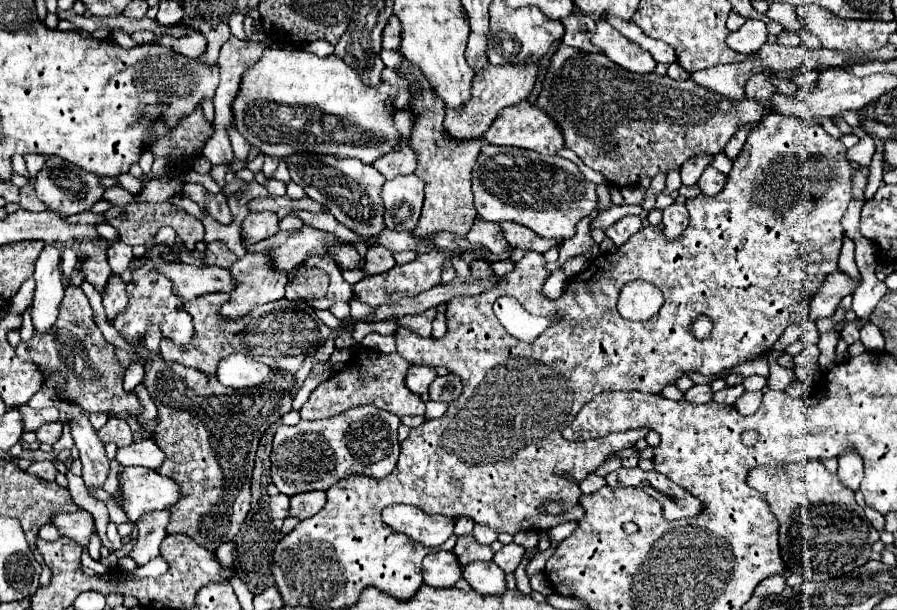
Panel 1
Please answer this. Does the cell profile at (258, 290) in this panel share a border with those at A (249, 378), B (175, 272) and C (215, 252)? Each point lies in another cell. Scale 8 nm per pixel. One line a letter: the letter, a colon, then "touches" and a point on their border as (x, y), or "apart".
A: apart
B: touches (232, 278)
C: touches (233, 263)

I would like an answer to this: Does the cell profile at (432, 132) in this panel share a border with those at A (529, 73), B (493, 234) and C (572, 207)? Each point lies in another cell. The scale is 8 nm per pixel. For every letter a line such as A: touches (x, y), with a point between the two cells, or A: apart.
A: touches (450, 136)
B: touches (471, 226)
C: touches (470, 180)

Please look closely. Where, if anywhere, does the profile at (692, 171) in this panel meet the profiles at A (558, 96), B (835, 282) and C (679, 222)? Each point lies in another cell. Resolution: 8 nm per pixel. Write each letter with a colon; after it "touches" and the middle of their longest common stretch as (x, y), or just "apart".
A: touches (693, 156)
B: apart
C: apart

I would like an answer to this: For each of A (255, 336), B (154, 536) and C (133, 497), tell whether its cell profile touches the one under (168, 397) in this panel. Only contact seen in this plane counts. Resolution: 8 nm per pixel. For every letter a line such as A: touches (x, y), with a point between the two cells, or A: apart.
A: touches (184, 365)
B: touches (169, 520)
C: touches (173, 481)

